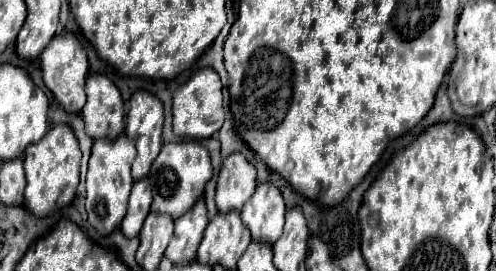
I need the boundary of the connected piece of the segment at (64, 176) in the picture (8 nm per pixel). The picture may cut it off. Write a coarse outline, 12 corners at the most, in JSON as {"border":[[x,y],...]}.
{"border":[[54,125],[24,153],[24,207],[48,217],[72,203],[80,147]]}

